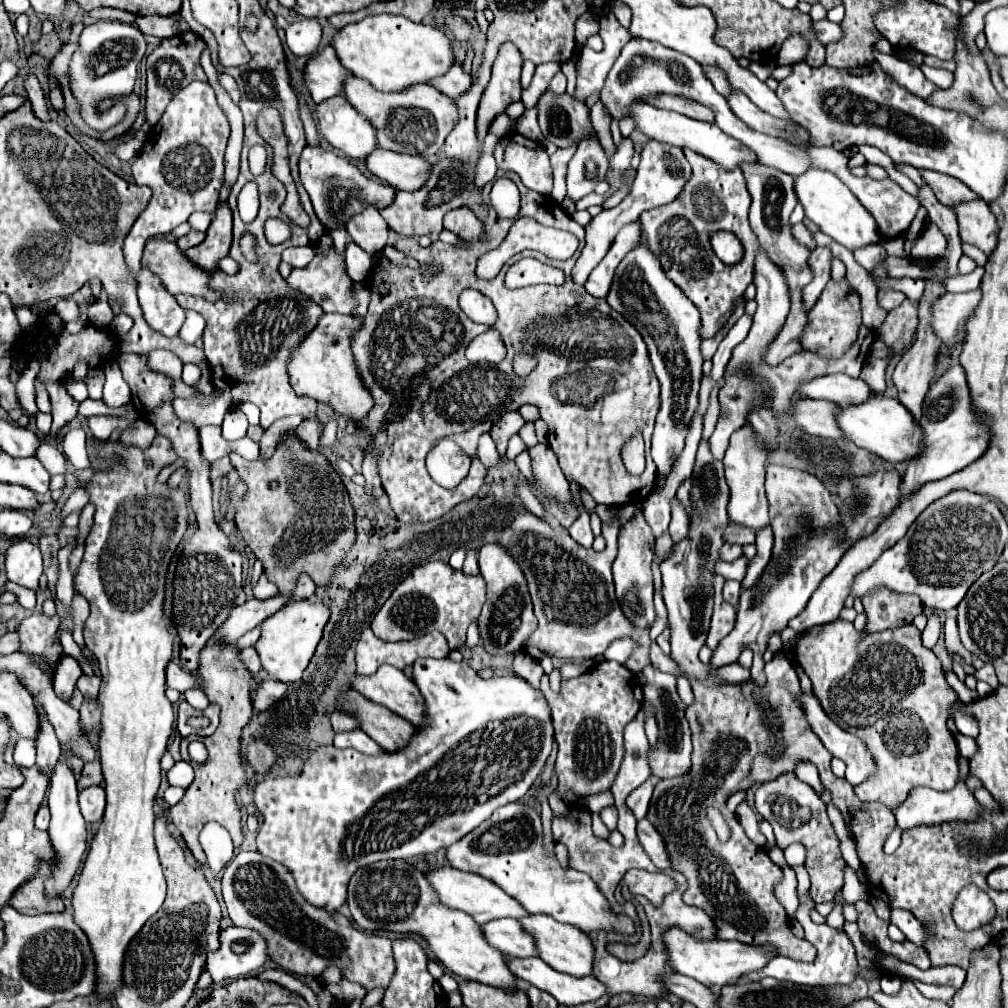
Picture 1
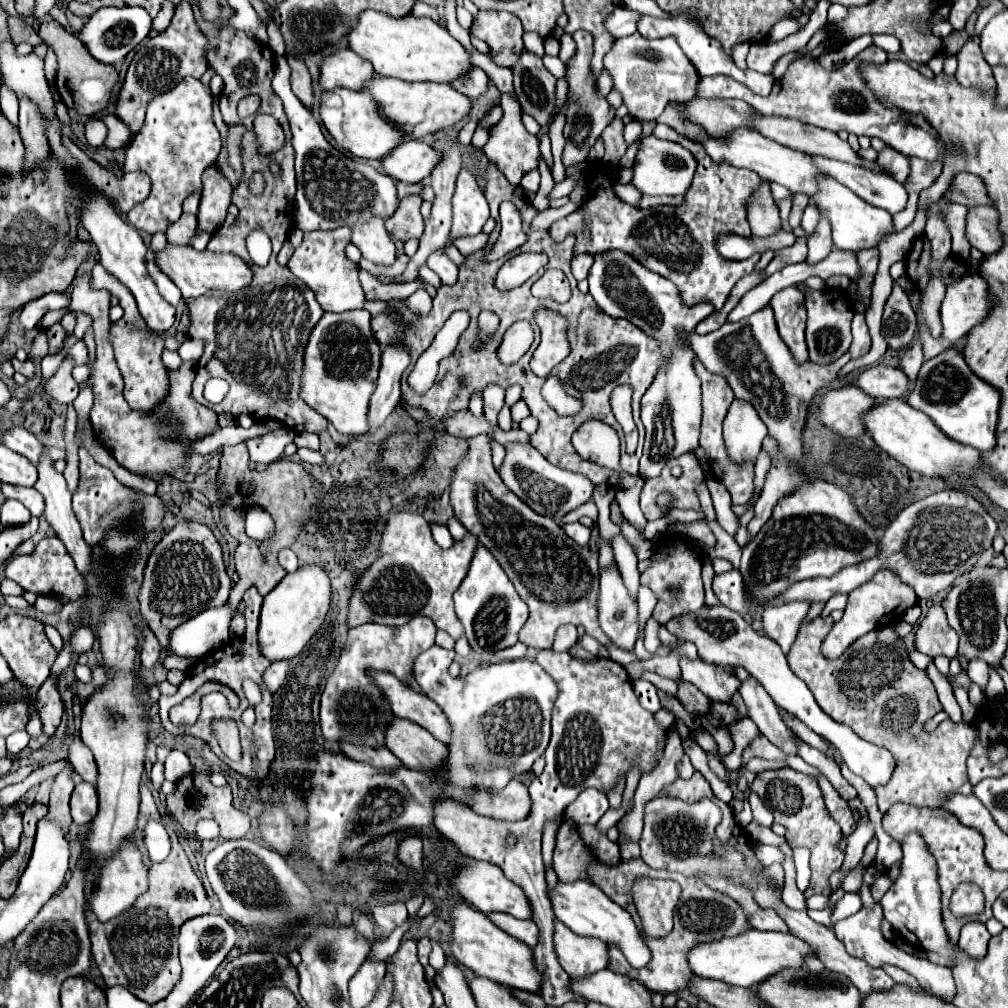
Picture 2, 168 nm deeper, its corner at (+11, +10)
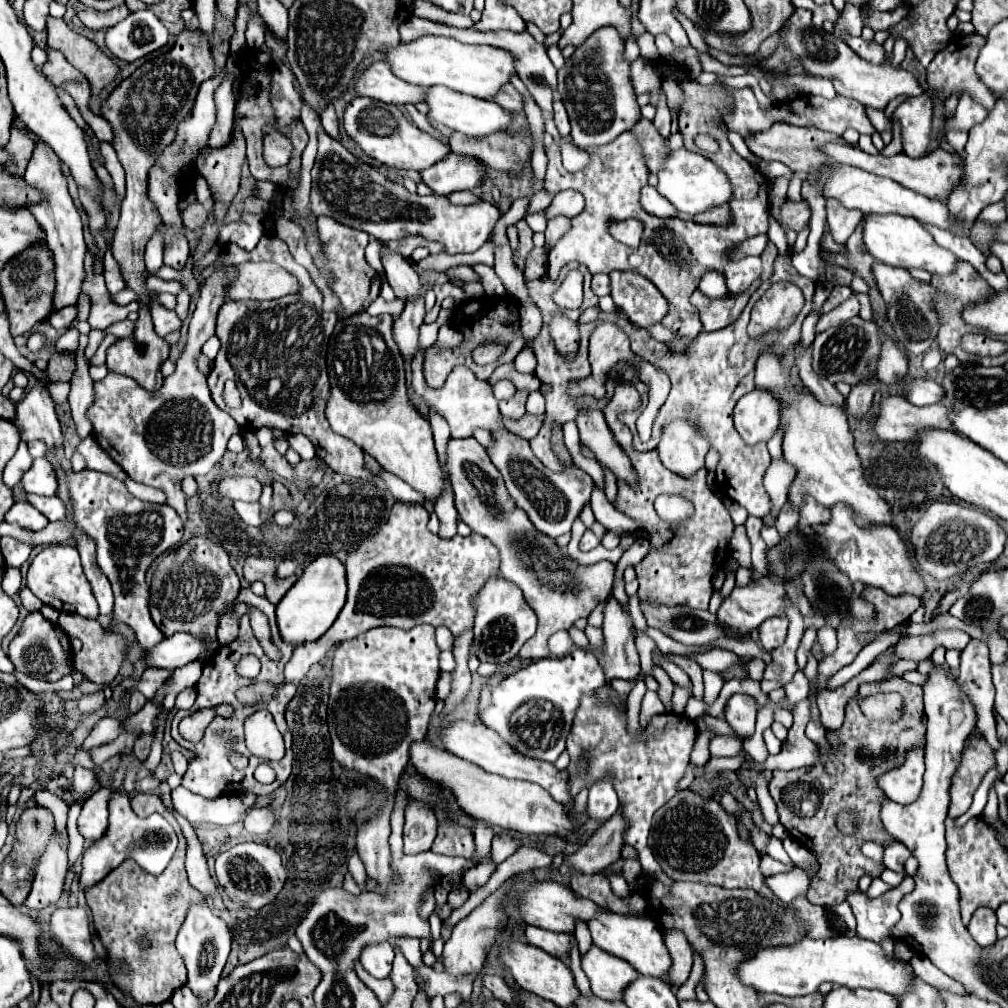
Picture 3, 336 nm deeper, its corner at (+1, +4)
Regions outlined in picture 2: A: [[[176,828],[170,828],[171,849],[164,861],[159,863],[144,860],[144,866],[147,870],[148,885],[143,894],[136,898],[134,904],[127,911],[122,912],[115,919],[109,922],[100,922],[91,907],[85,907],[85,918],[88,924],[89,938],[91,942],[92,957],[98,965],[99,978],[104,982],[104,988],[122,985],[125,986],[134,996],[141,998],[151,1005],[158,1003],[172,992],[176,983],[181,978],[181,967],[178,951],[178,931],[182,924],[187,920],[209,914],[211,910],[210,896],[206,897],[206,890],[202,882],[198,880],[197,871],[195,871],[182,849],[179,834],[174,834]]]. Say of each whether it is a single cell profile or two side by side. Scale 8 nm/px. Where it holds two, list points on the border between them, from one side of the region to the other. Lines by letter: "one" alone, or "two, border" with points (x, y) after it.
A: one

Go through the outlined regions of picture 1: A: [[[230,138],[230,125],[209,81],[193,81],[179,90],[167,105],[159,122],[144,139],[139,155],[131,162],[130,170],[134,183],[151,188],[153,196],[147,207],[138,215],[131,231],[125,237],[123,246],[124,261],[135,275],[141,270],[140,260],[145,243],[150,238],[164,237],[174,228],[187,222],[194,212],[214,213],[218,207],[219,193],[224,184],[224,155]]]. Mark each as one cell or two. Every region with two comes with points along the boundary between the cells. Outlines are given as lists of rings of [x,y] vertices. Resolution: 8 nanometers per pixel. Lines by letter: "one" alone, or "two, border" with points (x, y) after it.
A: one

